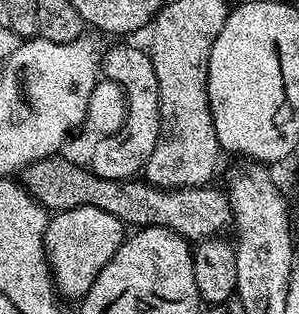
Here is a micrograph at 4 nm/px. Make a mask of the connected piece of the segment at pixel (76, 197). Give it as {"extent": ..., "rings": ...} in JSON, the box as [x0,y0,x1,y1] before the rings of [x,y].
{"extent":[21,155,232,243],"rings":[[[63,155],[46,157],[21,170],[21,184],[29,191],[34,201],[43,204],[48,211],[72,209],[73,207],[101,207],[109,211],[118,221],[127,227],[160,225],[187,238],[188,242],[198,243],[206,237],[217,237],[223,228],[232,224],[231,200],[222,188],[214,189],[214,184],[189,185],[160,189],[157,185],[148,185],[146,180],[101,179],[86,164],[74,165],[66,161]]]}

